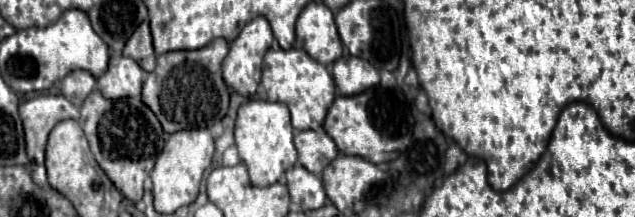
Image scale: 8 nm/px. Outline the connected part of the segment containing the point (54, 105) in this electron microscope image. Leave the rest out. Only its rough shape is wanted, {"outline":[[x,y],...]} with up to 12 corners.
{"outline":[[63,95],[19,107],[29,157],[43,165],[49,131],[79,109]]}

